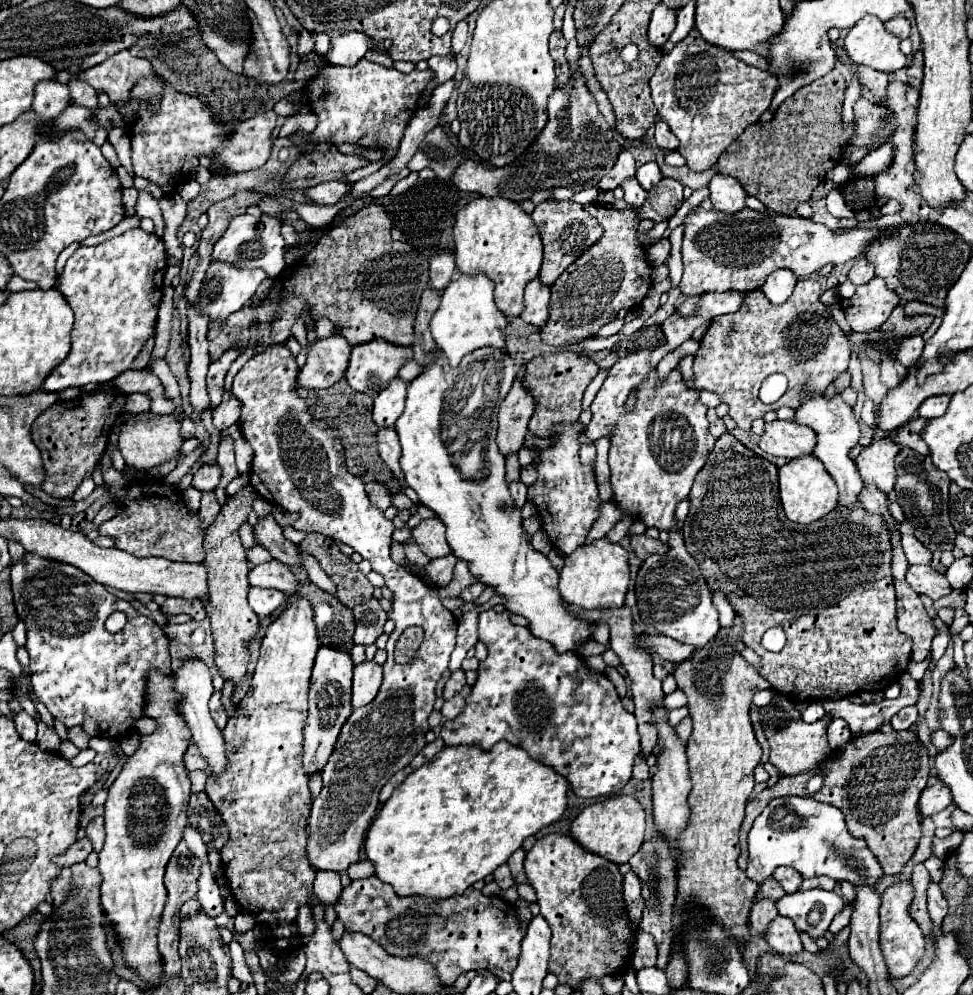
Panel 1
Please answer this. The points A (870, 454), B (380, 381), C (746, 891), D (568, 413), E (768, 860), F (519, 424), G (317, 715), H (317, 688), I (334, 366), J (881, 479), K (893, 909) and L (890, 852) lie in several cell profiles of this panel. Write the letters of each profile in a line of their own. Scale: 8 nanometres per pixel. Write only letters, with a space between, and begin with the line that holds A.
A J
B
C
D
E
F
G H
I
K
L

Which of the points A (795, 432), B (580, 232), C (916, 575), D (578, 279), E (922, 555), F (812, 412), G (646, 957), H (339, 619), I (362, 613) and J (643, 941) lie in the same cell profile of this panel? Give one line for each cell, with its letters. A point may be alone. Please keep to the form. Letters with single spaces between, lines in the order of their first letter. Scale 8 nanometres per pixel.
A
B
C
D
E
F
G J
H
I

